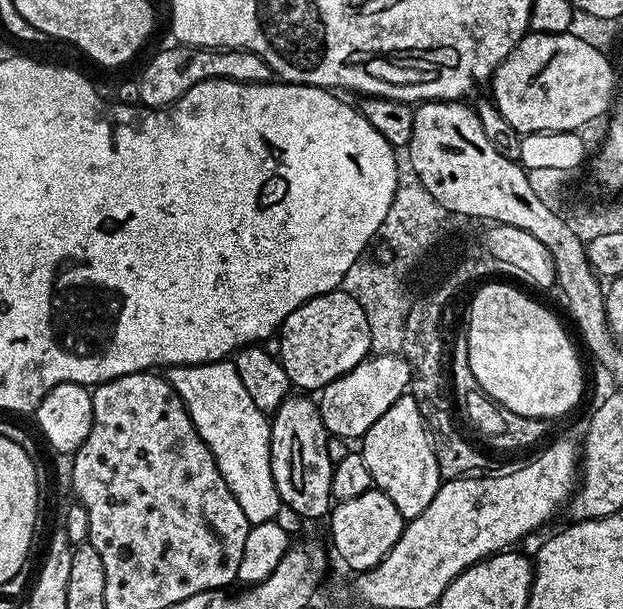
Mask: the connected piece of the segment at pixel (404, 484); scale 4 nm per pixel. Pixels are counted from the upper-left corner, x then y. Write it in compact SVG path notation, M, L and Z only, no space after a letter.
M406 393L370 425L370 429L362 437L362 454L366 461L366 469L370 469L370 477L375 490L386 493L390 501L394 501L394 509L402 513L405 521L418 517L430 501L434 501L434 493L438 493L441 485L438 461L434 457L432 437L424 426L424 418L420 412L418 400L411 393Z

